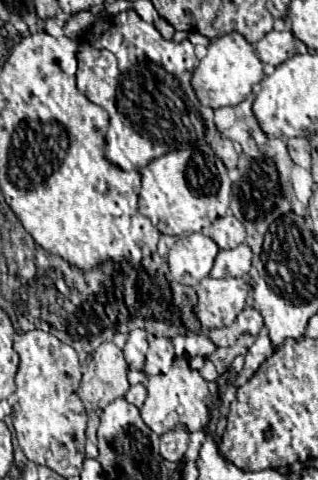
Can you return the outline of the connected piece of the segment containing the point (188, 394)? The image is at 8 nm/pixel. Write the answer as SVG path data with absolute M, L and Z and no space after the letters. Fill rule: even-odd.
M177 357L173 363L173 369L165 375L157 375L157 377L149 377L147 381L147 389L143 383L131 385L131 389L127 391L125 399L129 403L133 403L135 407L141 407L141 417L145 421L145 425L155 431L157 435L163 435L171 429L185 429L189 433L195 431L205 431L205 427L211 421L211 409L213 409L213 395L207 387L207 381L201 377L201 373L197 369L189 367L187 359ZM149 391L149 395L147 395ZM171 415L177 415L175 419Z

